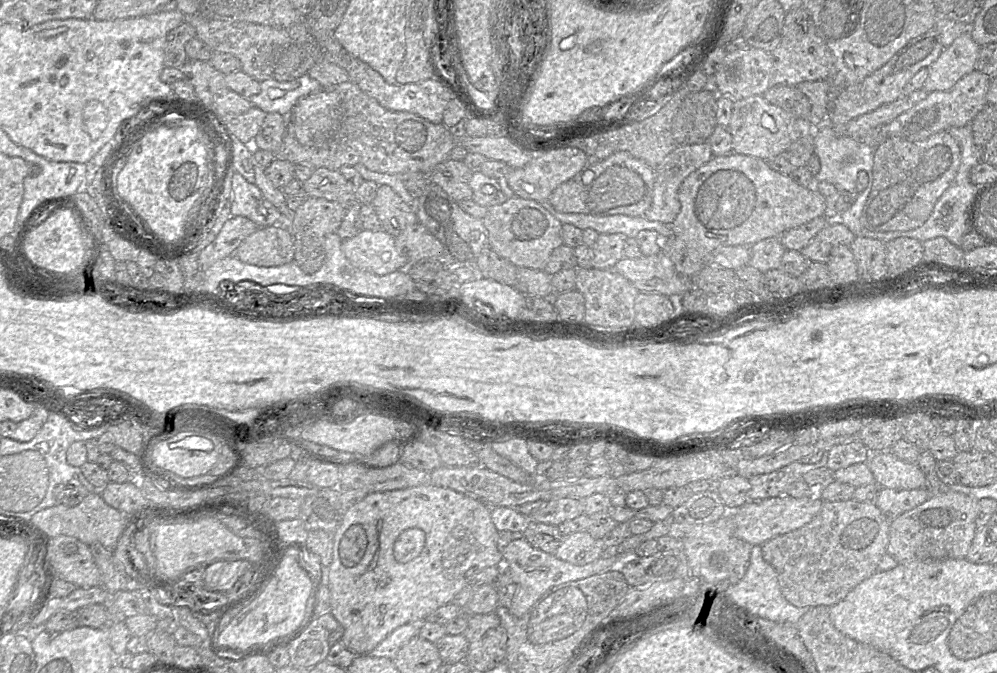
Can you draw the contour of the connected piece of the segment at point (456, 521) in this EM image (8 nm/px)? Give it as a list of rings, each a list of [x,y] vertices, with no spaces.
[[[434,484],[420,485],[411,488],[398,489],[387,492],[369,493],[360,502],[345,511],[340,525],[333,536],[332,562],[329,568],[329,590],[331,593],[332,616],[343,628],[341,643],[356,655],[369,654],[376,648],[391,632],[406,624],[421,624],[426,618],[438,608],[452,603],[455,596],[471,583],[472,578],[488,567],[501,567],[509,571],[515,582],[515,593],[513,596],[514,613],[516,616],[527,614],[534,604],[550,589],[555,586],[585,579],[597,574],[604,573],[620,565],[620,557],[602,556],[601,558],[587,563],[586,565],[574,565],[570,562],[557,558],[554,554],[544,552],[532,546],[523,536],[523,533],[513,533],[513,540],[503,549],[498,546],[498,533],[492,517],[491,509],[480,501],[449,488]]]

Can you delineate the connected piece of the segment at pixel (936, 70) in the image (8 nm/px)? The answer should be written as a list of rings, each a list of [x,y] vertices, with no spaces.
[[[969,32],[960,35],[953,43],[945,48],[940,56],[927,67],[928,76],[923,88],[927,93],[934,91],[948,91],[960,79],[976,70],[976,62],[980,47],[971,37]]]

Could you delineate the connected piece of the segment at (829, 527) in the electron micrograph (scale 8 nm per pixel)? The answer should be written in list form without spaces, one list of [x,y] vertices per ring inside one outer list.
[[[823,501],[819,512],[809,523],[763,543],[762,556],[776,571],[780,590],[788,602],[796,607],[830,607],[877,572],[881,558],[887,553],[891,521],[872,501]]]

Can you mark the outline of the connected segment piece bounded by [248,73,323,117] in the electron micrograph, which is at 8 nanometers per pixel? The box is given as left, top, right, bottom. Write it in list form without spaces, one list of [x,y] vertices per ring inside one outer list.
[[[308,73],[285,82],[270,78],[260,82],[260,85],[261,91],[248,100],[265,113],[277,112],[285,117],[291,113],[300,98],[323,89]]]

